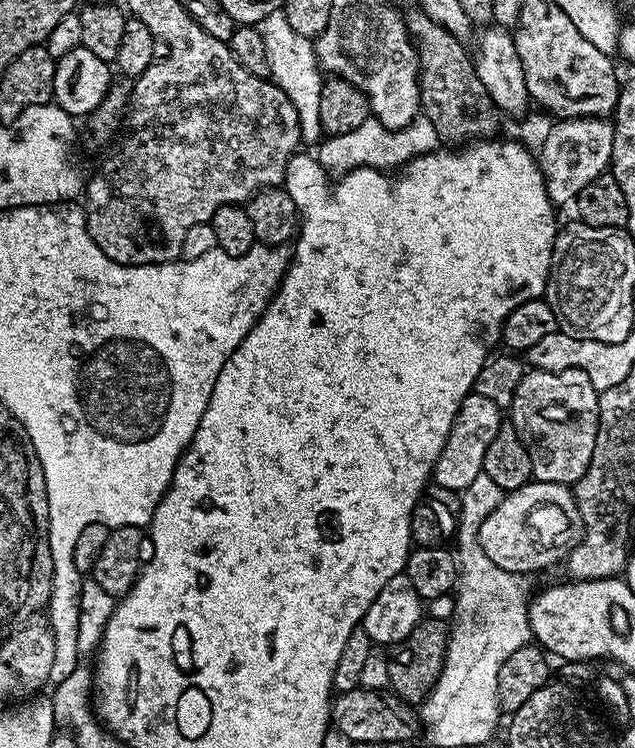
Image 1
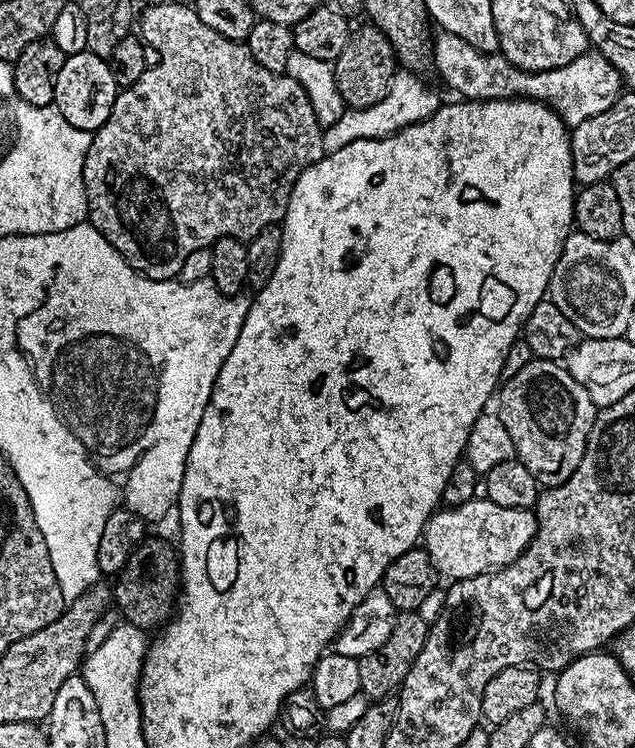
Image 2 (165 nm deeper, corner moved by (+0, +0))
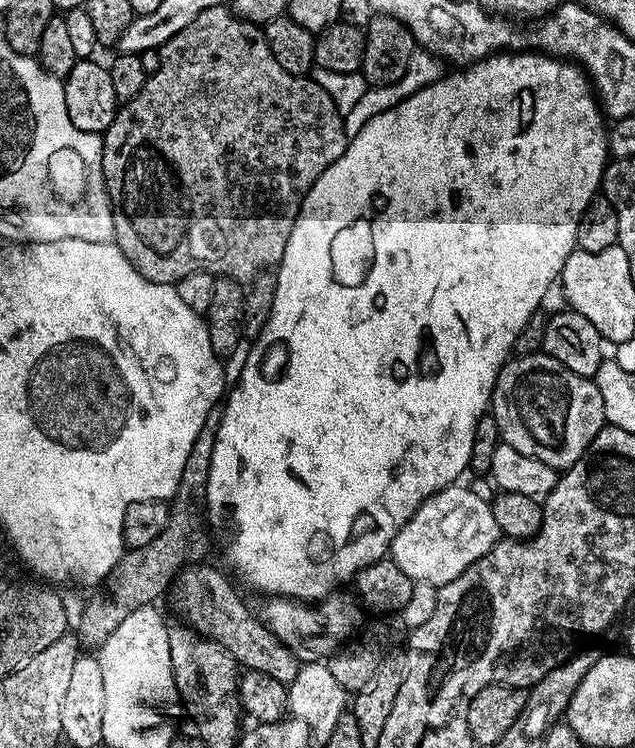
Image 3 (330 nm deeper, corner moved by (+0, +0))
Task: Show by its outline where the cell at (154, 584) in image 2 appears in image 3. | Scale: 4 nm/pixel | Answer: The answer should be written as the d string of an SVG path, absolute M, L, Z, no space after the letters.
M208 562L183 568L170 585L171 594L173 606L180 611L179 619L195 628L199 636L207 636L226 648L241 669L268 674L285 685L294 682L301 661L262 623L253 609L251 612L244 605L235 586L218 569L211 568Z

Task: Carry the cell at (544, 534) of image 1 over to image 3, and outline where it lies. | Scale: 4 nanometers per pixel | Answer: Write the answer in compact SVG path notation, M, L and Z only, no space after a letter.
M449 486L436 492L398 530L392 540L390 558L414 582L442 585L454 582L478 558L482 558L501 539L494 522L492 505L478 498L471 487Z

